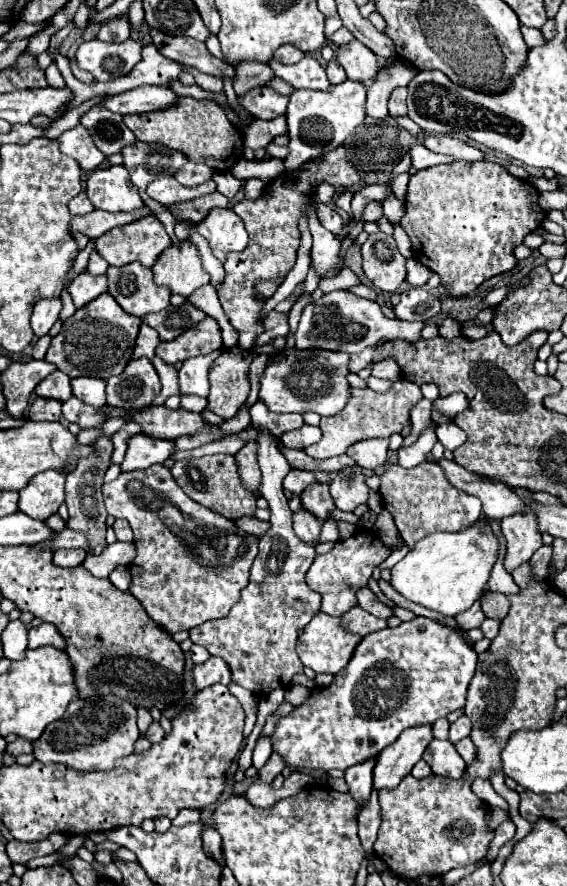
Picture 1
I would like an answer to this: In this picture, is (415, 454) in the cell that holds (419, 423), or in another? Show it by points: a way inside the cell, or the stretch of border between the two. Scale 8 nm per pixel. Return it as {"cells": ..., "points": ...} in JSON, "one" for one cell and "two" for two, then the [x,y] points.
{"cells":"two","points":[[401,448],[410,447],[412,443],[416,443],[418,437],[420,437],[420,435],[422,434],[422,431],[434,427]]}

